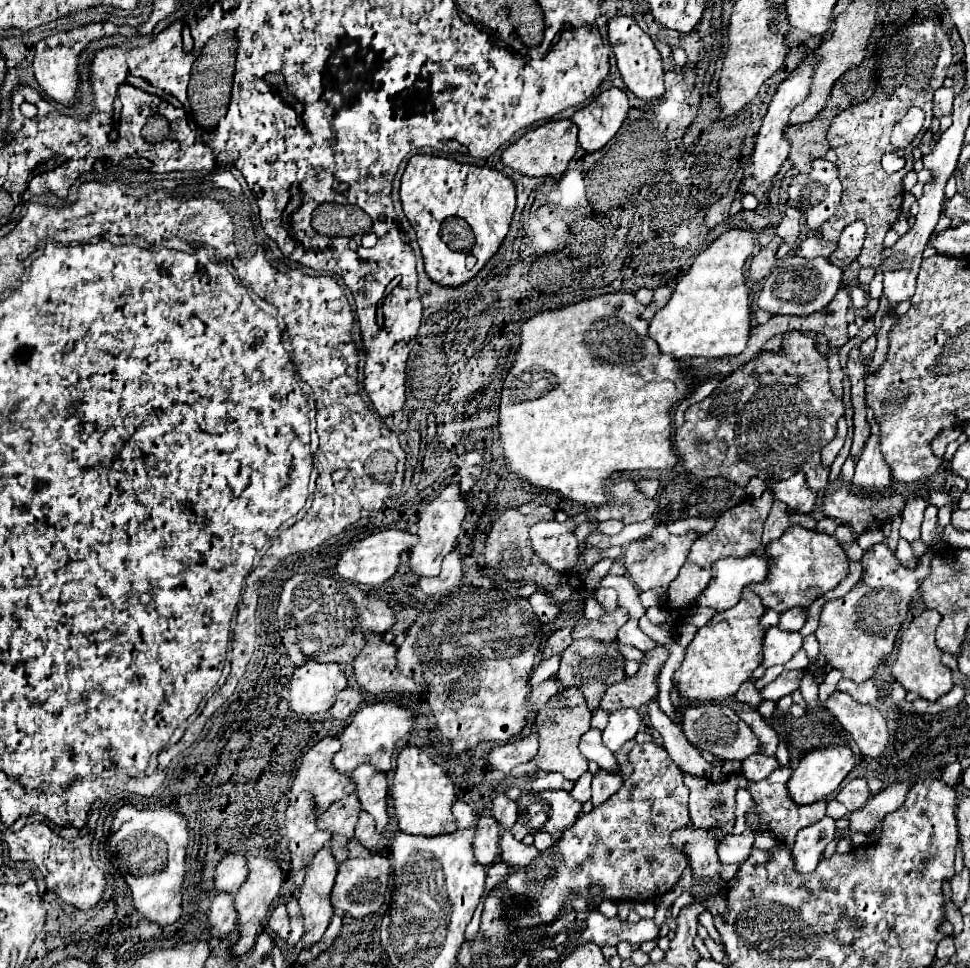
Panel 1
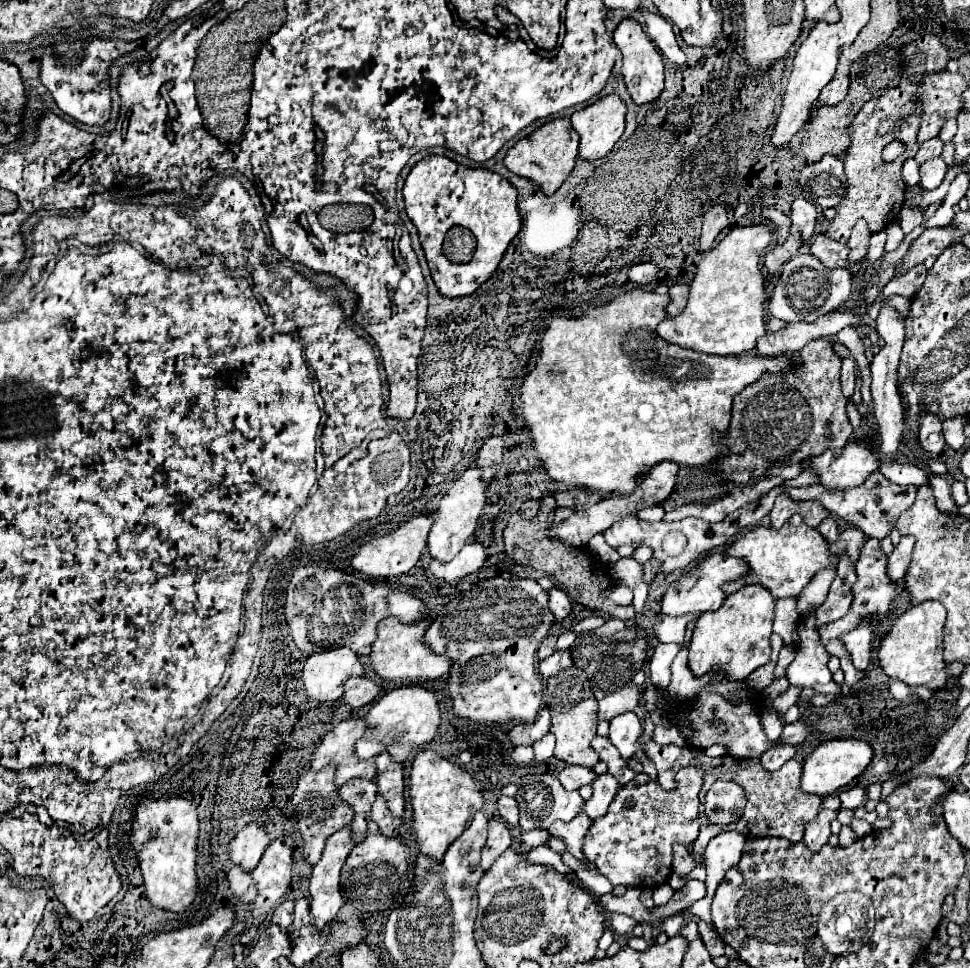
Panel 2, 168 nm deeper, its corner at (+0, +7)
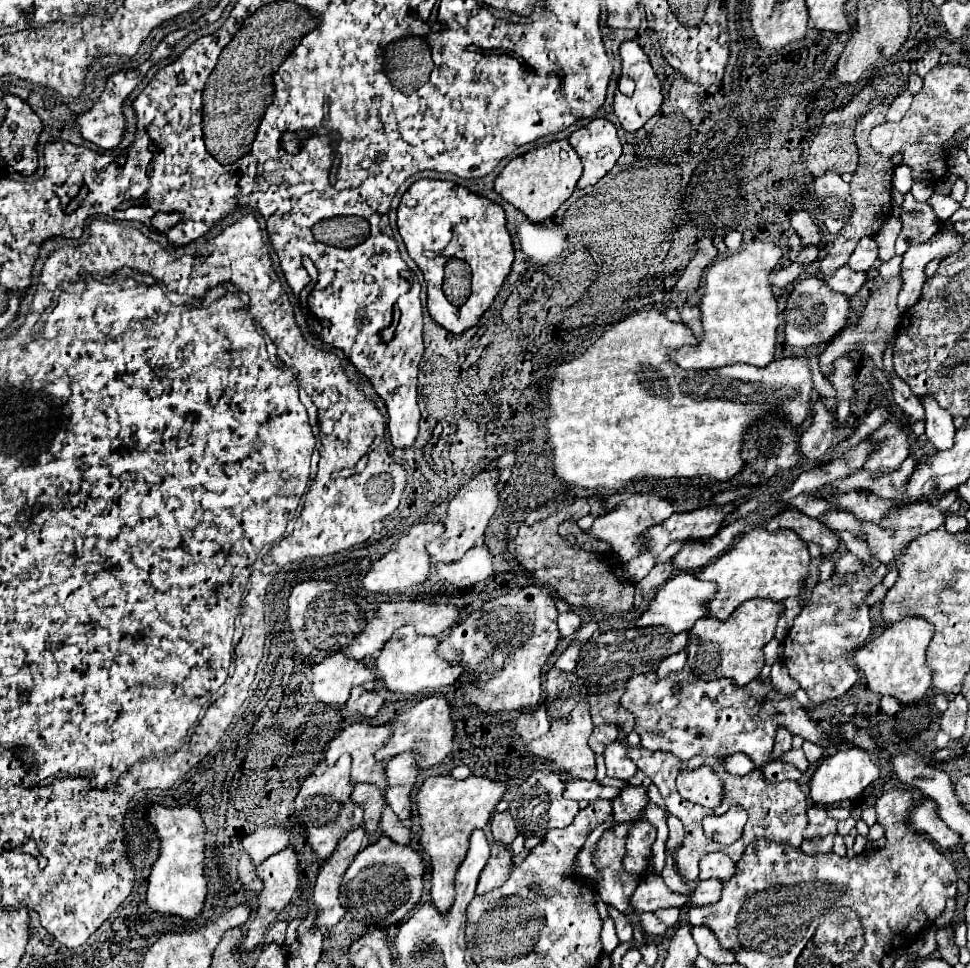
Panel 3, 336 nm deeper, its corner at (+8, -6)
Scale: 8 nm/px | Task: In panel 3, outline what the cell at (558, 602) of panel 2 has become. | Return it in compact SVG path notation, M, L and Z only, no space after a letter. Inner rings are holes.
M574 611L560 613L560 617L558 617L558 627L560 627L560 635L562 635L562 637L574 635L574 633L580 629L580 625L582 625L582 619L580 619L580 615L574 613Z

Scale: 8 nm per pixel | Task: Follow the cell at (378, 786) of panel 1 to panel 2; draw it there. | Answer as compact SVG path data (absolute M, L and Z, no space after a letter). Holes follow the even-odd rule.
M386 752L378 754L376 758L376 784L378 784L378 796L382 796L388 804L388 810L392 816L404 814L404 776L400 768L388 768L388 766L402 766L398 762L392 762Z

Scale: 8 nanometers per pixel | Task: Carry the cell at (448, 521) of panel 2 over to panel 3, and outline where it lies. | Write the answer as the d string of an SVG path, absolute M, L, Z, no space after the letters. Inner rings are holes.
M488 469L488 471L480 473L478 477L474 477L468 485L464 485L456 493L456 497L448 505L448 517L444 521L446 531L440 537L436 537L434 541L430 541L430 545L428 545L428 553L434 561L446 561L446 563L458 561L464 557L464 553L468 549L474 547L474 543L478 539L484 537L488 521L492 519L494 511L498 509L498 493L500 493L498 477L500 477L498 469Z

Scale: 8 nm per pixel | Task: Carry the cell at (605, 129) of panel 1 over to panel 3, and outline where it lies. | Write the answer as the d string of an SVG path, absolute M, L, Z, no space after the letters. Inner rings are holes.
M602 117L574 131L568 141L576 149L584 165L584 173L578 181L578 189L598 183L616 165L616 161L622 155L622 145L616 135L616 127Z

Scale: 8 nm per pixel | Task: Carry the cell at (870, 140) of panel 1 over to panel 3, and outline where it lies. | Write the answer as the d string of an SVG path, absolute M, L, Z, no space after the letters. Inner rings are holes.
M878 103L874 107L868 109L868 113L856 123L856 145L858 145L858 153L860 153L860 163L858 163L858 169L852 177L852 199L854 199L854 213L850 217L850 221L844 225L844 229L836 235L832 247L830 247L830 253L820 261L820 271L822 273L828 273L828 277L844 267L850 259L850 255L854 253L856 249L856 243L862 239L862 237L874 237L880 227L884 225L884 221L890 217L890 207L892 207L892 197L890 197L890 183L892 183L892 171L894 171L894 163L892 159L880 155L880 153L874 153L874 149L870 147L868 143L868 133L872 131L874 125L882 123L884 117L886 117L886 109L888 105L884 103Z

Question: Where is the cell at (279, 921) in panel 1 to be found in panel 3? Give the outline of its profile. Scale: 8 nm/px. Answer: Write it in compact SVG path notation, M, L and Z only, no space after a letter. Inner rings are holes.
M276 921L270 927L270 931L266 933L266 943L278 943L278 945L282 945L284 937L286 937L286 927L288 927L288 921Z

